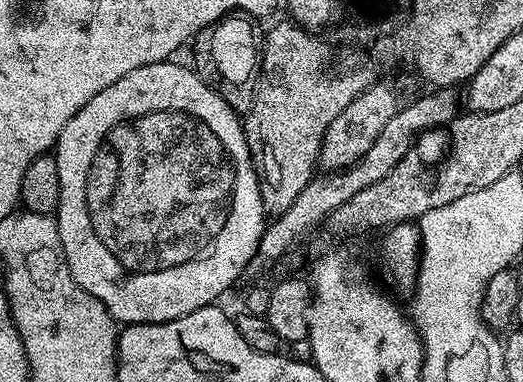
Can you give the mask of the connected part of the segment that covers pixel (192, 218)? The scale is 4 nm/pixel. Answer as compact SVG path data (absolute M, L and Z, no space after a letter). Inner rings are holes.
M175 60L150 63L146 67L138 67L130 71L130 75L122 75L118 83L110 83L106 91L98 91L82 111L62 127L62 135L94 135L100 133L100 149L92 149L92 165L58 165L58 183L60 184L60 206L56 208L55 219L60 239L84 239L84 249L88 249L88 259L102 259L104 273L110 275L110 281L102 283L94 291L94 299L106 304L114 285L124 285L110 303L110 315L124 325L149 325L173 321L182 315L190 315L190 311L198 311L202 307L219 302L220 296L241 276L245 276L249 265L257 256L260 240L266 228L266 214L260 184L256 178L257 169L252 165L252 156L246 143L246 135L241 114L234 112L230 103L215 93L208 84L196 74L195 68L175 65ZM114 109L122 109L122 117L116 117L116 125L108 125L114 117ZM124 109L132 117L124 117Z

